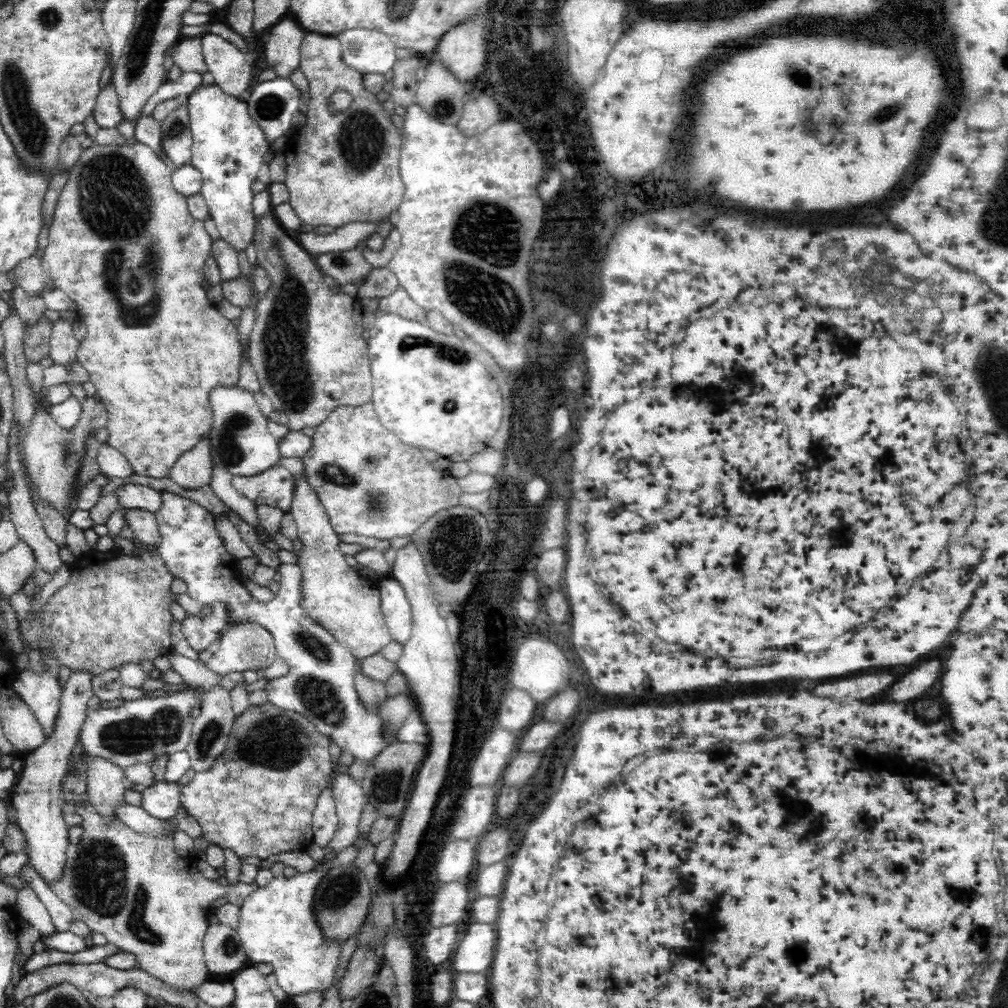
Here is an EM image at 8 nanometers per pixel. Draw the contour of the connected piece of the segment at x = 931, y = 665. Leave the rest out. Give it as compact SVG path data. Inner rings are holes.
M934 658L930 662L920 664L914 672L910 672L908 676L904 676L900 682L896 682L892 686L890 698L894 698L894 702L904 702L904 700L912 700L912 698L924 694L942 676L940 672L942 672L942 660L940 658Z

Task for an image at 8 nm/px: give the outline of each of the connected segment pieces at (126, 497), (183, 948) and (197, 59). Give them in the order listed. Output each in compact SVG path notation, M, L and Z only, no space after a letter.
M129 483L119 487L114 493L122 510L139 508L154 513L162 506L160 491L148 486Z
M89 802L71 806L71 810L80 814L84 820L83 834L78 844L70 843L66 848L62 878L50 884L54 894L68 905L74 919L86 923L91 932L104 934L107 942L117 946L120 951L136 955L137 966L169 988L187 992L198 989L209 975L205 965L203 940L209 924L206 916L211 912L210 905L214 899L225 898L228 903L240 907L246 897L258 889L258 884L238 880L234 884L222 886L215 880L205 878L190 856L182 858L176 854L174 836L178 831L178 819L188 815L181 805L178 812L166 820L171 825L171 830L158 838L136 833L118 819L106 823Z
M199 36L191 38L181 38L174 45L171 53L174 65L180 68L183 73L197 72L203 75L209 72L209 68L205 64L204 55L202 54L202 41Z

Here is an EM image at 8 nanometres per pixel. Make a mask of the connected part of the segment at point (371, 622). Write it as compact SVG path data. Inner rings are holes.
M302 473L293 489L290 513L297 526L297 538L302 543L298 565L302 574L302 606L311 618L344 643L354 658L368 658L379 653L392 637L381 608L378 582L364 579L346 563L343 545L337 531L330 524L324 505L316 491L310 487L306 474Z

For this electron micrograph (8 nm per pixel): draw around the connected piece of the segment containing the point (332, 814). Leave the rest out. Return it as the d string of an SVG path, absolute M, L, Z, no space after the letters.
M332 787L324 789L318 797L318 804L314 809L313 816L313 842L326 848L331 838L338 831L339 818L335 807Z

